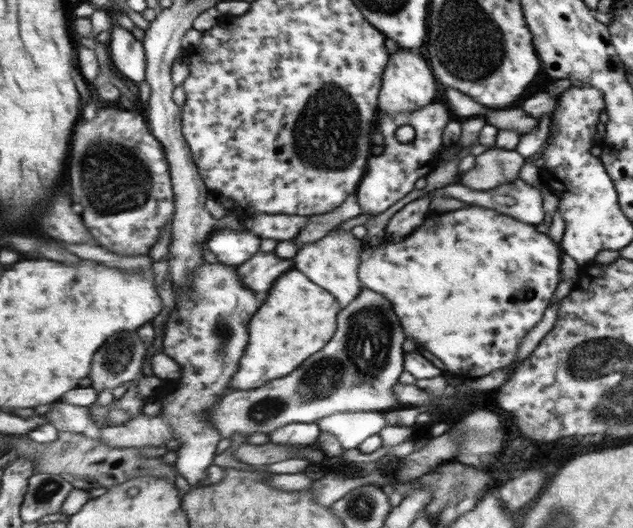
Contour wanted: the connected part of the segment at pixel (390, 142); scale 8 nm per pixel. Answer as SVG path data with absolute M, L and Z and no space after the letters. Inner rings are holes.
M435 100L415 112L411 116L399 116L395 120L395 115L379 115L379 142L383 142L383 152L375 158L371 158L371 168L367 168L361 186L358 188L359 205L361 205L362 214L369 214L371 217L385 211L401 200L407 192L413 190L413 184L417 178L429 174L425 168L435 168L435 154L441 148L441 132L449 120L451 114L449 107L444 100ZM397 126L411 126L415 130L415 138L407 144L399 144L393 136ZM383 136L383 138L381 138Z

